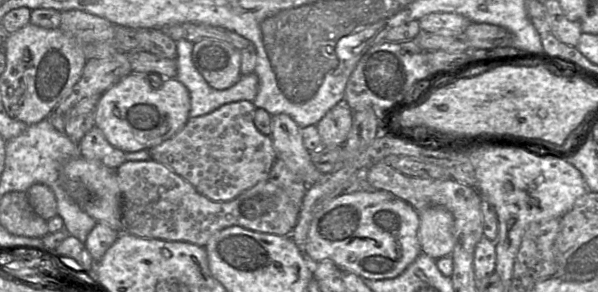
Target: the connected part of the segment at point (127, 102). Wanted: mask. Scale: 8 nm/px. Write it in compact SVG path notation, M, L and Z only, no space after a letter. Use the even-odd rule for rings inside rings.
M132 72L101 94L95 113L95 126L112 146L124 152L149 150L173 137L190 119L191 103L187 88L175 78L157 75L162 79L160 87L153 87L148 75Z

